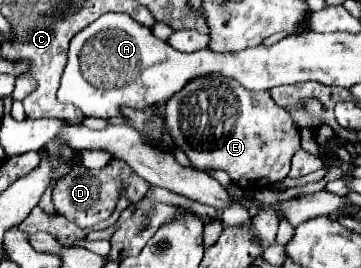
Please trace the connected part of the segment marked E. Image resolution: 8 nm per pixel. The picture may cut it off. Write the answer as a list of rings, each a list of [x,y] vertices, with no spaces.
[[[199,75],[191,79],[169,103],[165,105],[165,121],[175,139],[175,145],[191,159],[195,169],[221,169],[231,175],[231,179],[247,191],[263,189],[287,177],[291,157],[301,149],[299,129],[285,109],[275,105],[267,91],[245,91],[235,79],[223,79],[223,75]]]

